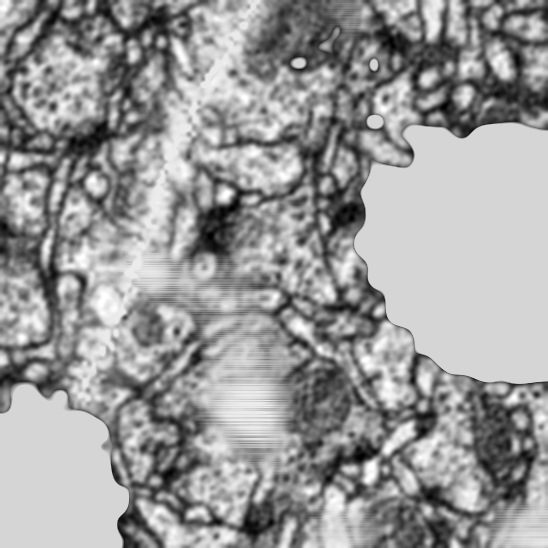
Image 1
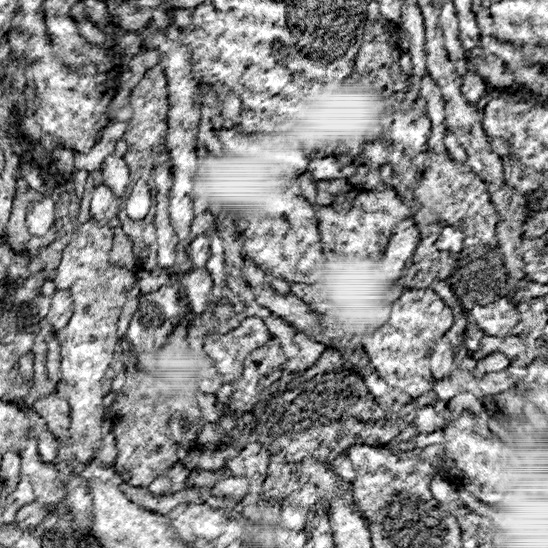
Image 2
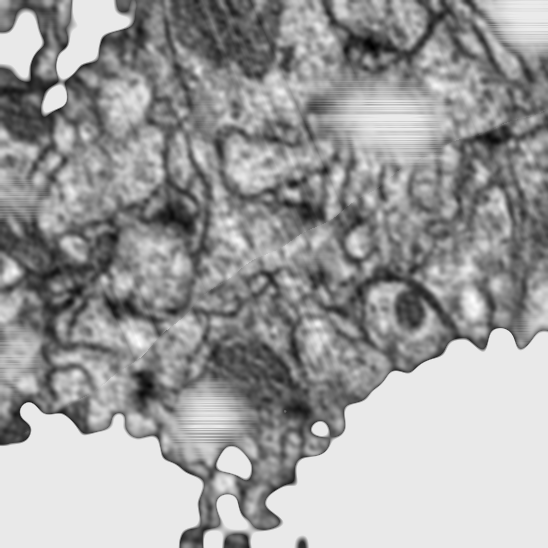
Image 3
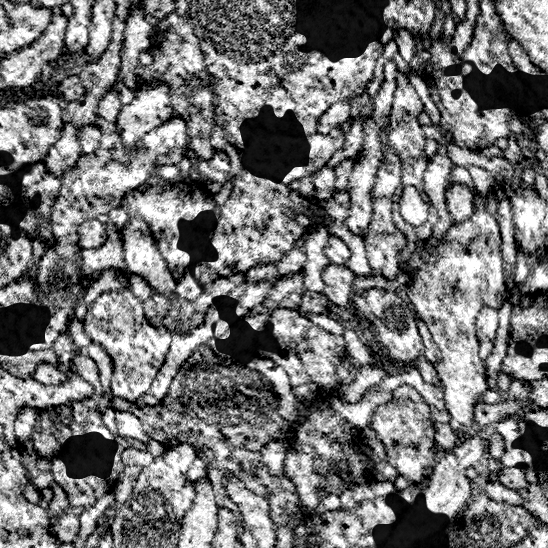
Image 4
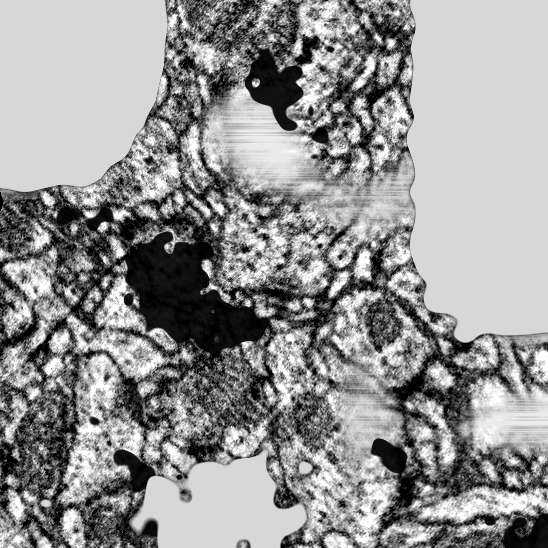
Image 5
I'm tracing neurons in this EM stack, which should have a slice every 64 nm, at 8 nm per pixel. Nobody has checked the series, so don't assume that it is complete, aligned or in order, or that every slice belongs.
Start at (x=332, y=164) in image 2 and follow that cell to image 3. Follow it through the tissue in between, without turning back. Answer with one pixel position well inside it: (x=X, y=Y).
(x=196, y=191)

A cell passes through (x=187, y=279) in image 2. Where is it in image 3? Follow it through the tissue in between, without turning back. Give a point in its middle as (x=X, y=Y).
(x=264, y=247)

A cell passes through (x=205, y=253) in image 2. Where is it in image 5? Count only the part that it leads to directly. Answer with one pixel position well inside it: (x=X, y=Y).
(x=394, y=130)

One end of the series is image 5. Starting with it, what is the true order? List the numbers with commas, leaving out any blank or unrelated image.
5, 3, 1, 4, 2

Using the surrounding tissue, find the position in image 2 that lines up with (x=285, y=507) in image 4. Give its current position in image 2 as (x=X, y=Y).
(x=269, y=506)

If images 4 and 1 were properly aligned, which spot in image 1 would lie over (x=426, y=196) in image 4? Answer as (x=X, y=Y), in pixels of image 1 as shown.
(x=133, y=187)

